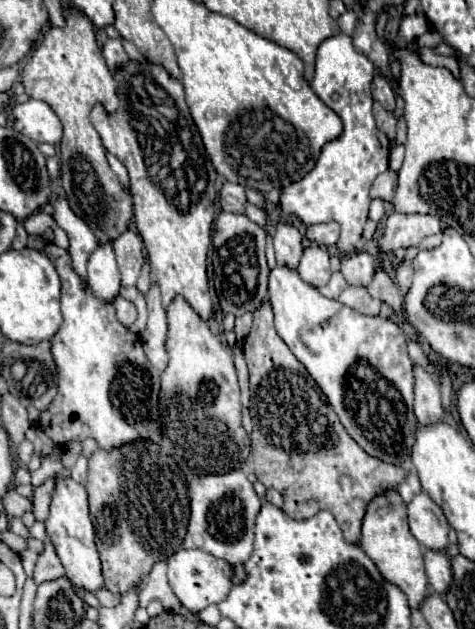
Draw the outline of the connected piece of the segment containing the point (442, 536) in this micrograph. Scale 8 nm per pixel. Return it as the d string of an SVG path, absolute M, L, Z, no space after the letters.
M418 492L408 504L408 522L416 540L426 548L444 550L448 546L450 524L442 508L426 492Z

